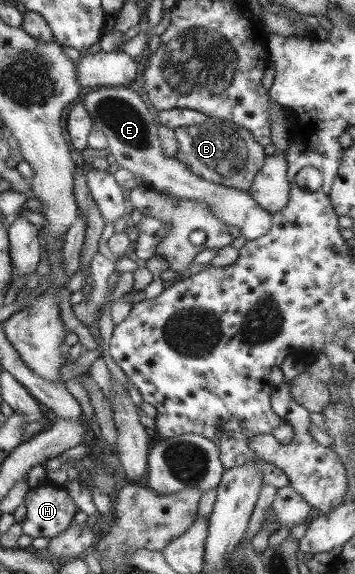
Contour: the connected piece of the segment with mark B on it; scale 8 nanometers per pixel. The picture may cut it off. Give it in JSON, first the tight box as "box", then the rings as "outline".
{"box":[173,117,266,191],"outline":[[[207,117],[205,122],[177,127],[173,132],[178,144],[175,158],[188,166],[194,175],[208,183],[247,191],[266,159],[264,147],[256,142],[249,131],[231,120]]]}

